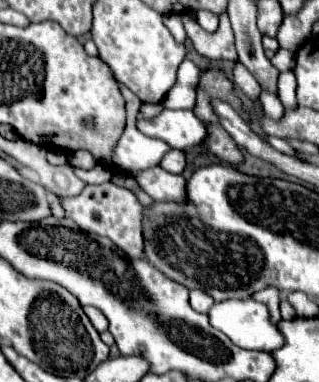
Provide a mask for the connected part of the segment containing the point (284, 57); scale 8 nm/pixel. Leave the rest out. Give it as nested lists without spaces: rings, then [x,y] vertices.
[[[279,49],[279,51],[275,53],[275,57],[271,59],[271,63],[273,63],[279,71],[293,71],[293,69],[295,69],[295,51]]]

